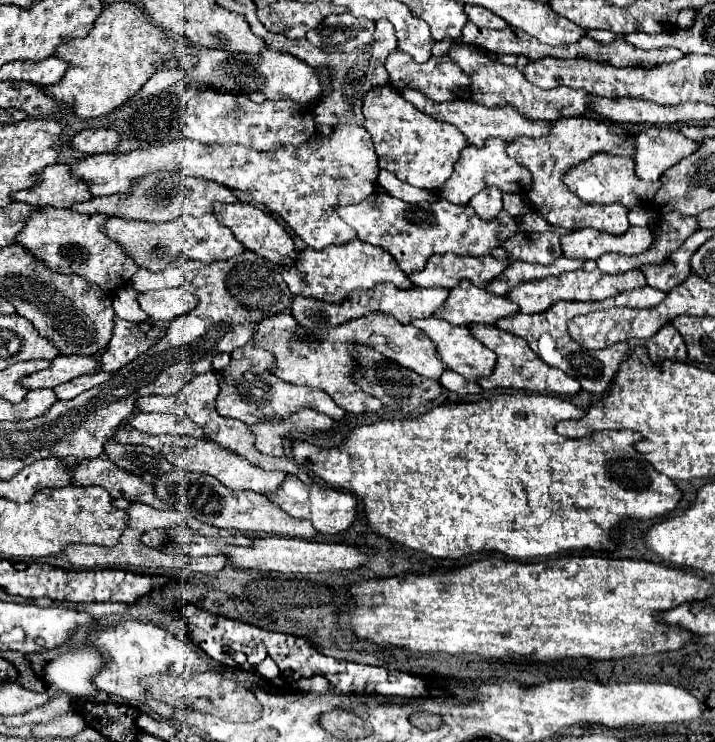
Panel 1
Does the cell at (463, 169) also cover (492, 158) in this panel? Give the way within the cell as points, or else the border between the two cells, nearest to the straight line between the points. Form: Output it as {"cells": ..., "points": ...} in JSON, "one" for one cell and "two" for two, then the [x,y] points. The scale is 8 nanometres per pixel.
{"cells":"one","points":[[477,160]]}

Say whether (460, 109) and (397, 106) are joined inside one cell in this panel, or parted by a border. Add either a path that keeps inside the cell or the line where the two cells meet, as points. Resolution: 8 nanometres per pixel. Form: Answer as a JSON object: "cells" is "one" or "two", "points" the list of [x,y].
{"cells":"two","points":[[401,91],[402,96],[418,110],[458,128],[466,136],[467,141],[471,142],[471,145]]}

